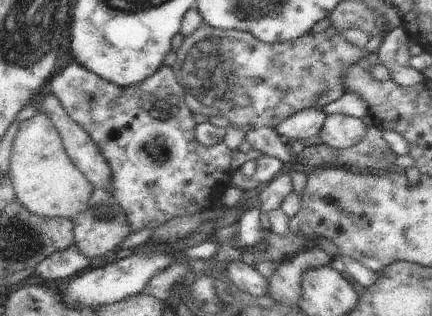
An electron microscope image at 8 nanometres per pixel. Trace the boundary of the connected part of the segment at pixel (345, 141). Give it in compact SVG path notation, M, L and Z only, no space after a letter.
M334 114L328 116L317 136L320 142L334 149L348 149L358 145L366 136L368 127L362 118Z

